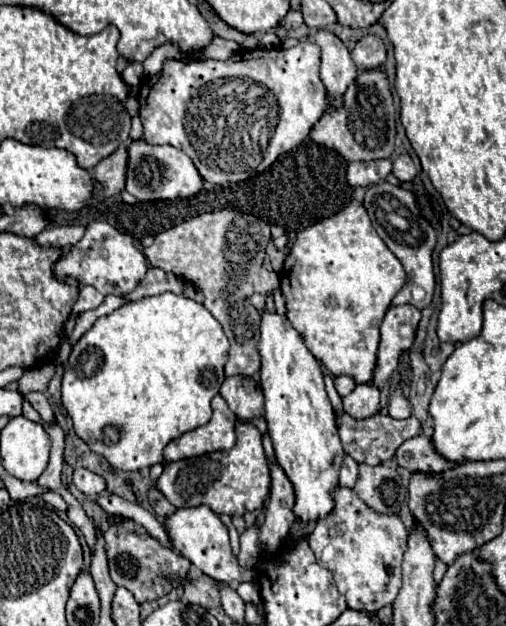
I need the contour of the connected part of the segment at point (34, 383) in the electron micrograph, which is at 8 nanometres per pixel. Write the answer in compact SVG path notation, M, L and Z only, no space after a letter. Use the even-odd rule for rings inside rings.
M46 363L46 365L38 365L38 367L32 367L28 369L20 379L18 379L18 391L22 395L30 393L30 391L46 391L50 379L54 377L56 369L52 363Z

